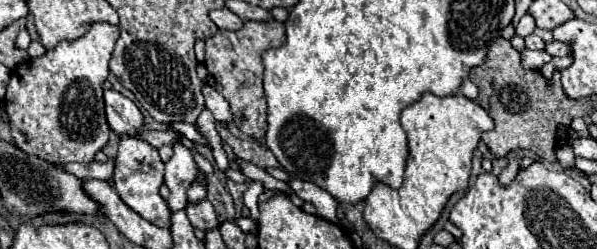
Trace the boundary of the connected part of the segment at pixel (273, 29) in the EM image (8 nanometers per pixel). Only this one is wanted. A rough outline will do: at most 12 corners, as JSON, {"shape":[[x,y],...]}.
{"shape":[[245,21],[205,43],[207,83],[249,137],[267,131],[265,49],[285,25]]}

